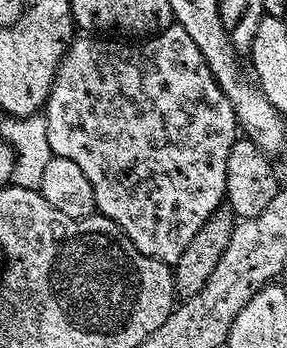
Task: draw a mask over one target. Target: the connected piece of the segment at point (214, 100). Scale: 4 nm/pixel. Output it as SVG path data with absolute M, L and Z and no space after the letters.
M170 25L162 33L156 33L153 37L139 40L137 43L107 39L102 35L75 36L66 46L66 54L58 64L54 85L44 106L44 114L47 119L48 144L53 156L72 159L72 163L80 166L80 171L84 171L88 183L92 183L92 195L96 195L97 212L119 225L124 235L128 235L128 239L132 239L132 243L136 243L136 247L144 251L144 255L160 259L172 267L180 259L180 255L184 255L184 247L192 243L196 231L204 227L208 215L212 215L212 211L223 204L226 195L228 151L232 151L232 143L240 137L238 120L232 103L228 103L224 91L220 91L212 71L208 71L208 63L204 63L204 55L200 55L200 50L196 48L196 43L192 43L192 38L188 31L184 31L184 27Z

